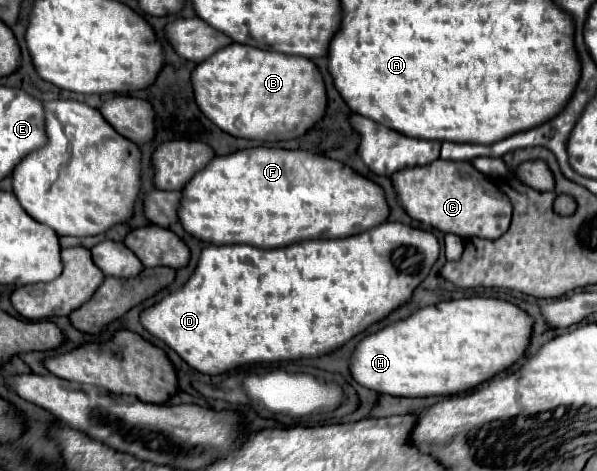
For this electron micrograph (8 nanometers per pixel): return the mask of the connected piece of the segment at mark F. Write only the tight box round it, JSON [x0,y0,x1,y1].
[177,146,389,248]

